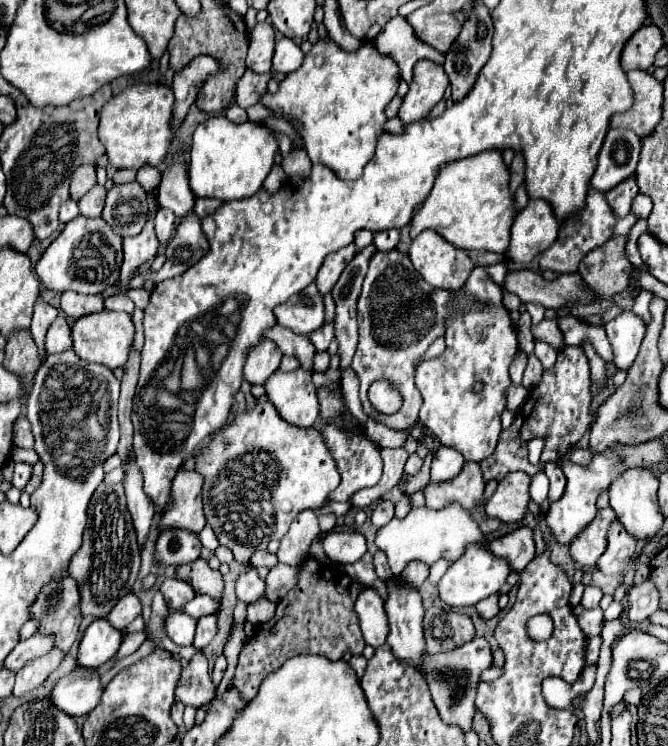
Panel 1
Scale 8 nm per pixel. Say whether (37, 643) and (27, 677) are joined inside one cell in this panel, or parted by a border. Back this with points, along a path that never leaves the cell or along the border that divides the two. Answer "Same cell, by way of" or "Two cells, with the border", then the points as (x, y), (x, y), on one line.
Two cells, with the border (15, 673), (19, 672), (25, 665), (28, 665), (34, 658), (47, 654), (50, 650), (52, 650), (52, 648), (55, 647)

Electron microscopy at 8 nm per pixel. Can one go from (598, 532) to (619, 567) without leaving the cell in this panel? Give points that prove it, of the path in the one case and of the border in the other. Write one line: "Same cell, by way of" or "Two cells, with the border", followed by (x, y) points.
Two cells, with the border (596, 569), (598, 560), (602, 557), (602, 554), (604, 554), (605, 549), (608, 545), (608, 532), (610, 526), (615, 521), (617, 521)

